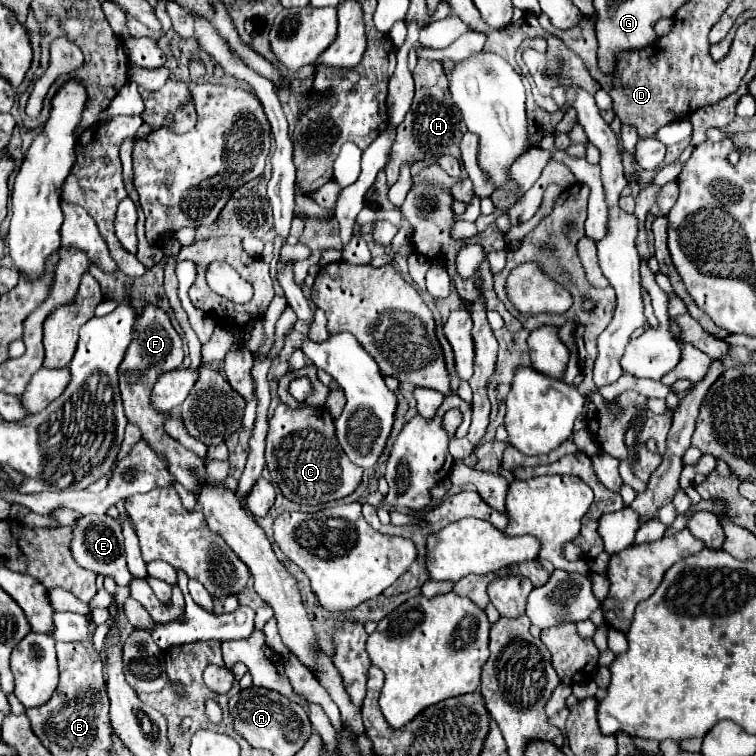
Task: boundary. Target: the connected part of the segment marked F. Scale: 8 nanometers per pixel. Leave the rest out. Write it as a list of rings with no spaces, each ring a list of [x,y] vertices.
[[[148,305],[134,323],[134,339],[124,355],[124,361],[120,363],[120,393],[122,393],[122,403],[124,403],[124,413],[128,417],[128,423],[136,425],[142,433],[142,441],[146,441],[154,453],[158,453],[166,465],[170,475],[180,481],[190,493],[196,493],[196,479],[190,473],[190,469],[194,469],[198,475],[206,477],[204,473],[204,465],[200,463],[200,459],[188,451],[186,447],[182,447],[176,439],[172,439],[166,431],[164,431],[164,423],[172,413],[160,413],[152,407],[150,395],[152,395],[152,387],[156,383],[156,379],[172,369],[178,369],[182,365],[184,359],[184,347],[182,347],[182,339],[180,335],[174,331],[168,315],[154,305]]]

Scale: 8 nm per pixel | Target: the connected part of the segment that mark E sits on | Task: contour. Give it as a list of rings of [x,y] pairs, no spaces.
[[[82,515],[72,525],[72,543],[70,551],[76,563],[88,571],[94,571],[104,577],[112,577],[120,587],[128,587],[134,581],[134,575],[128,571],[126,565],[126,551],[124,551],[124,535],[120,523],[110,515]]]

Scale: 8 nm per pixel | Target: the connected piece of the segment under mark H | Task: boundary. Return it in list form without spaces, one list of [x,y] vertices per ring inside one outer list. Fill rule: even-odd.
[[[418,59],[416,69],[412,71],[414,85],[416,85],[416,95],[412,101],[410,111],[406,113],[406,119],[398,125],[398,137],[392,147],[392,157],[390,163],[386,165],[386,175],[388,175],[388,185],[394,185],[398,179],[398,169],[406,161],[424,161],[430,157],[440,157],[440,155],[454,155],[460,157],[458,143],[460,135],[466,133],[464,121],[460,119],[460,111],[452,107],[452,99],[448,95],[448,81],[446,73],[440,65],[440,61],[432,59]]]

